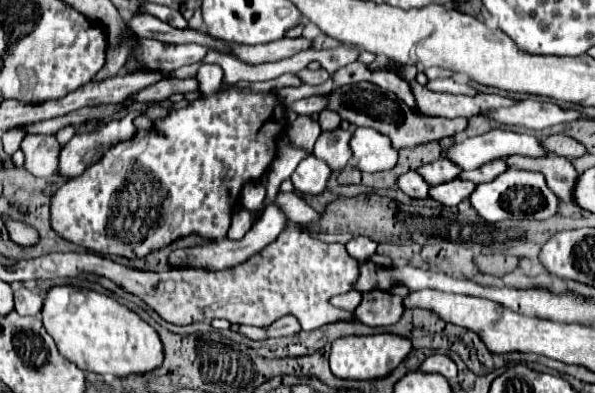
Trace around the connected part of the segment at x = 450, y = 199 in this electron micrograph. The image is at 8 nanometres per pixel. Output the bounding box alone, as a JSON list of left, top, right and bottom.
[430,180,476,206]

